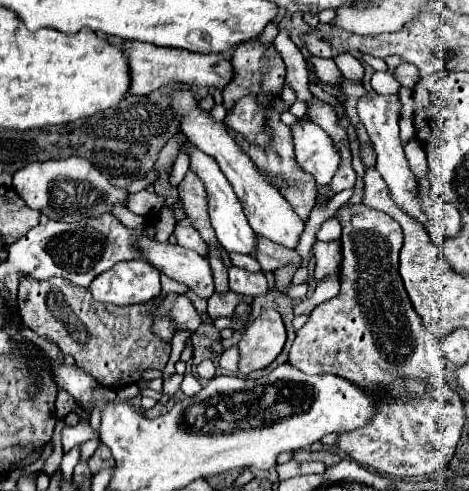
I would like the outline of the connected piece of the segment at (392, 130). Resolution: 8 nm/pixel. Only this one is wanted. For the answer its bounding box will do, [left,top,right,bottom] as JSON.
[358,94,448,250]

